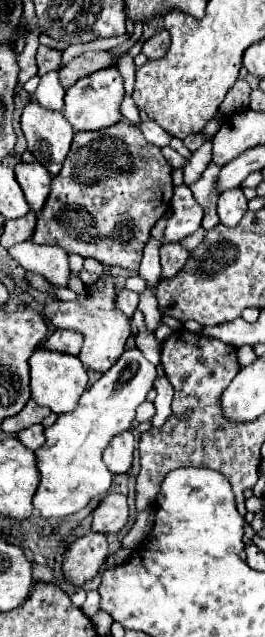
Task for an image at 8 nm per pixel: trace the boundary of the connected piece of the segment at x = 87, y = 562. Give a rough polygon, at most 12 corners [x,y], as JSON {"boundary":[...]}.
{"boundary":[[90,532],[68,546],[62,562],[76,588],[100,572],[106,536]]}

